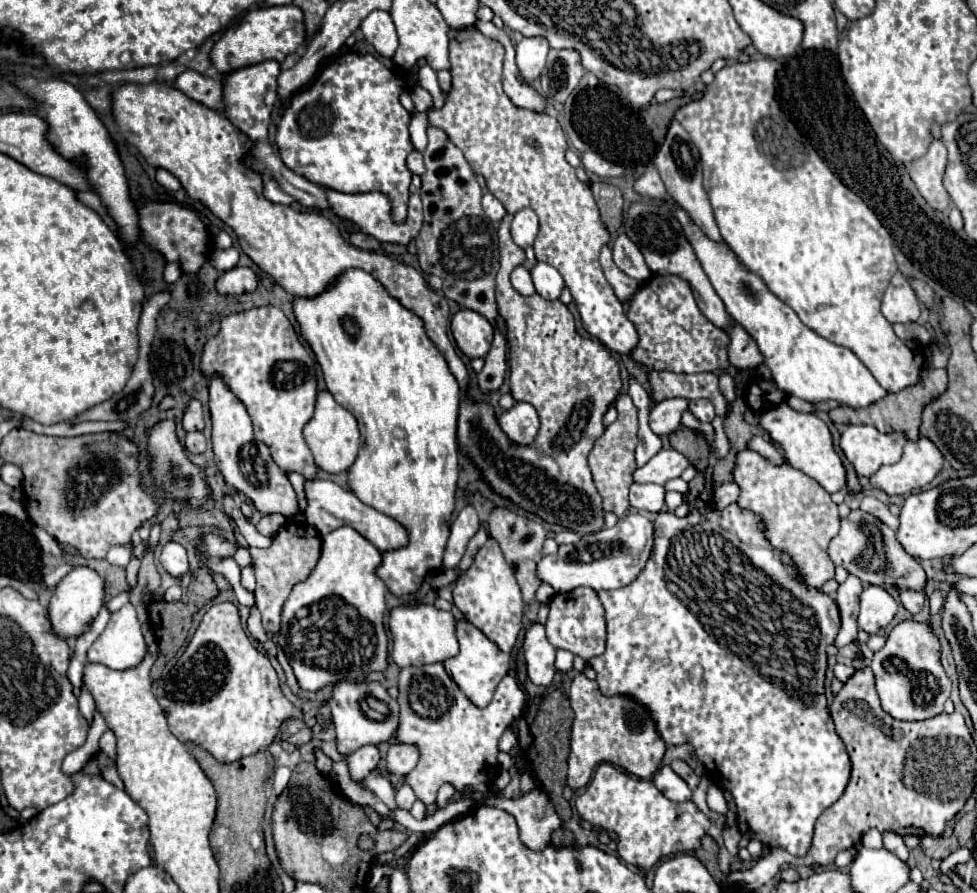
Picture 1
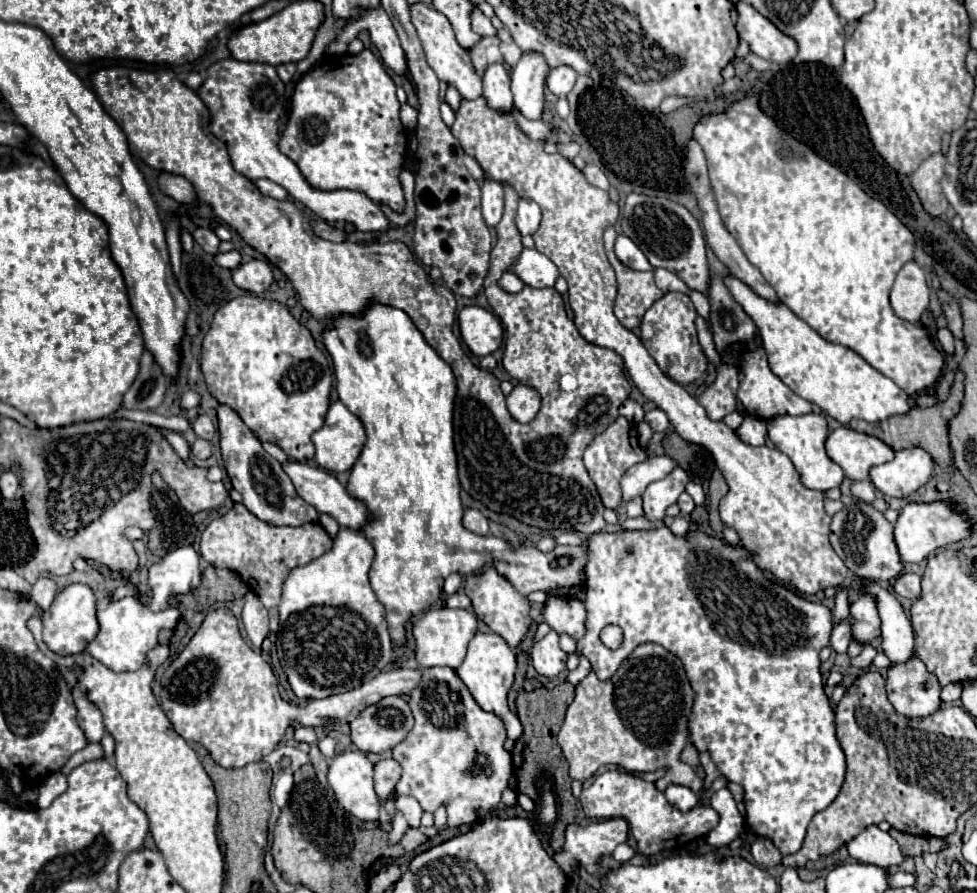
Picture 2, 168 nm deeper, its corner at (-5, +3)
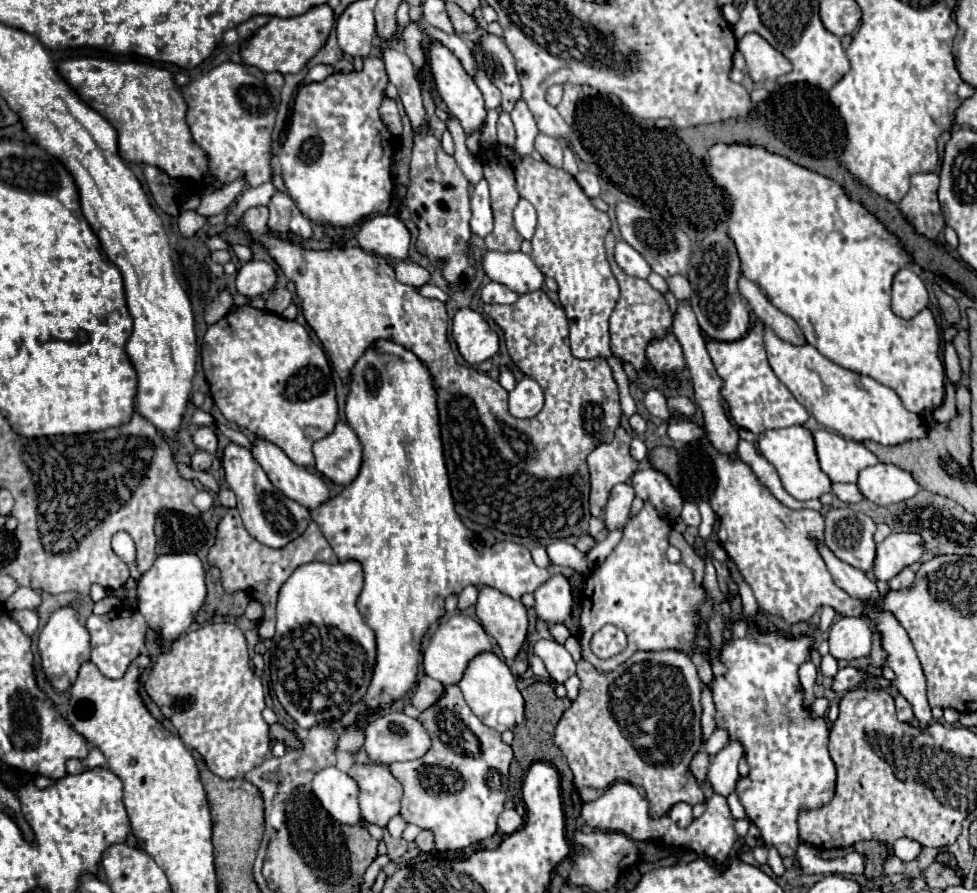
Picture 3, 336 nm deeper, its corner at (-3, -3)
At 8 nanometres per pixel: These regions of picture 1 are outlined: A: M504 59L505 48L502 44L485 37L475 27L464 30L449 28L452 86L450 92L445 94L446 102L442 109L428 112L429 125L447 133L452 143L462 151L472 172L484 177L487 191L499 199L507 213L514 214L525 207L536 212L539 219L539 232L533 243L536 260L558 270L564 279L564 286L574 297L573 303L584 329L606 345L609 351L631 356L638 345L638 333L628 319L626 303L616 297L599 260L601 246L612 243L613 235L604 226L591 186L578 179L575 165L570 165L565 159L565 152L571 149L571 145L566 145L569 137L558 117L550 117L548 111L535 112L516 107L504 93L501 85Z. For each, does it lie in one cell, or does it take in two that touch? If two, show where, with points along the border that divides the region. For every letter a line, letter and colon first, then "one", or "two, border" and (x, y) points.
A: one

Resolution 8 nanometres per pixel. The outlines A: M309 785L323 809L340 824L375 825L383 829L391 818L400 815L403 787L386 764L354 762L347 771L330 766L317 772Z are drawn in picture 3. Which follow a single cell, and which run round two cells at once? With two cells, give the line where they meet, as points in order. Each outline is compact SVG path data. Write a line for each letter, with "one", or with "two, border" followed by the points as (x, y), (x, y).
A: two, border (346, 771), (358, 787), (357, 800), (359, 821), (361, 823)

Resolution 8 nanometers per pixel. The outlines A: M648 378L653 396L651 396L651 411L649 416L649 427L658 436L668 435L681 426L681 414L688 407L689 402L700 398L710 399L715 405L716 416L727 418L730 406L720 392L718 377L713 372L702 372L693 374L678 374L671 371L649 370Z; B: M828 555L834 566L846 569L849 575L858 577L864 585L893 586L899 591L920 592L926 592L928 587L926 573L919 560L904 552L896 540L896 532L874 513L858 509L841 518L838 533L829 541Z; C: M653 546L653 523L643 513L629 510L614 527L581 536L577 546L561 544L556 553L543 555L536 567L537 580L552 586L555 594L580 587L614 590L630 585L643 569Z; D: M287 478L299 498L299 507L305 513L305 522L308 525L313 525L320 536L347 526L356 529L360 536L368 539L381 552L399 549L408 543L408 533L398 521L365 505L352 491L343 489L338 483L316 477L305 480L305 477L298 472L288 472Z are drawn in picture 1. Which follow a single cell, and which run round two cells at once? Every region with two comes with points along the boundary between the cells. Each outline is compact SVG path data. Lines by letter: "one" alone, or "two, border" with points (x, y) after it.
A: two, border (689, 401), (682, 397), (670, 397), (663, 398), (652, 405)
B: one
C: one
D: two, border (305, 480), (303, 482), (304, 510)

